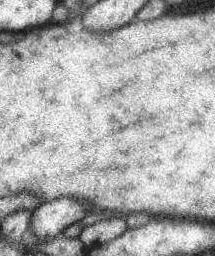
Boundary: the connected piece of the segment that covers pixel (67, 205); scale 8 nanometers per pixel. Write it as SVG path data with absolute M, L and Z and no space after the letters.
M52 199L40 204L32 213L29 234L38 240L48 240L62 235L64 230L80 222L90 211L82 199Z

